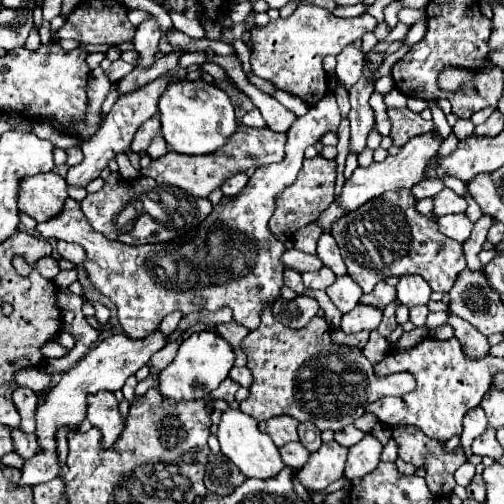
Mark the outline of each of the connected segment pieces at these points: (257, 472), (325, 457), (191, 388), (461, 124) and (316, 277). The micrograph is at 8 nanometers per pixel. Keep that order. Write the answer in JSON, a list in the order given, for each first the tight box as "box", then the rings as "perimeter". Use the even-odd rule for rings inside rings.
[{"box":[216,410,286,480],"perimeter":[[[226,410],[222,414],[216,436],[218,436],[218,442],[220,442],[222,454],[228,456],[246,478],[268,480],[268,478],[278,476],[278,472],[286,466],[282,462],[282,456],[280,456],[280,450],[276,448],[276,444],[266,434],[262,434],[258,430],[258,420],[254,420],[252,416],[240,412],[240,410]]]},{"box":[298,442,348,490],"perimeter":[[[326,442],[316,452],[310,454],[310,460],[304,468],[298,470],[298,480],[308,490],[326,490],[332,482],[344,476],[344,462],[348,456],[348,448],[338,442]]]},{"box":[158,330,236,400],"perimeter":[[[210,330],[194,332],[190,338],[186,338],[180,344],[180,350],[178,350],[176,358],[172,360],[172,364],[168,364],[160,372],[160,376],[158,376],[158,390],[166,398],[174,398],[174,400],[204,398],[212,390],[216,390],[216,386],[228,376],[230,368],[234,366],[234,358],[236,358],[234,348],[220,334],[210,332]]]},{"box":[452,120,474,140],"perimeter":[[[458,120],[452,130],[454,130],[454,136],[456,136],[458,140],[466,140],[466,138],[472,134],[474,124],[472,124],[470,120]]]},{"box":[302,266,336,290],"perimeter":[[[324,266],[324,268],[316,270],[316,272],[304,272],[302,280],[304,280],[304,286],[310,288],[310,290],[324,290],[336,280],[336,274],[330,272],[330,268]]]}]

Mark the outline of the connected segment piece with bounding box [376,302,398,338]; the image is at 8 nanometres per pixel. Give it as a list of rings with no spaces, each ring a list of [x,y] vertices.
[[[392,302],[392,304],[388,304],[388,306],[384,308],[384,318],[382,318],[380,326],[376,328],[378,334],[384,336],[384,338],[388,338],[388,336],[396,330],[396,326],[398,326],[398,322],[396,322],[396,318],[394,318],[394,308],[396,308],[396,304],[398,304],[398,302]]]

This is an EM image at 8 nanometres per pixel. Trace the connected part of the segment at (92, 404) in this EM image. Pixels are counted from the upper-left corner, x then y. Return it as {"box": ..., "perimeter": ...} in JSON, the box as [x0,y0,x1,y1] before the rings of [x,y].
{"box":[86,392,124,448],"perimeter":[[[96,392],[88,396],[88,410],[86,418],[102,432],[102,446],[110,448],[116,438],[120,436],[120,430],[124,426],[124,420],[118,412],[118,400],[112,392]]]}

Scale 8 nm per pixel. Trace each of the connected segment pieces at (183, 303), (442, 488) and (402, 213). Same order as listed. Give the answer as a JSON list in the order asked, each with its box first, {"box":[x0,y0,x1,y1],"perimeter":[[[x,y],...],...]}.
[{"box":[38,96,340,338],"perimeter":[[[324,96],[320,104],[312,106],[310,112],[298,118],[288,130],[284,160],[256,168],[244,192],[240,192],[240,196],[224,196],[194,234],[146,246],[114,242],[88,224],[80,210],[80,202],[74,198],[66,200],[64,210],[56,220],[38,224],[38,232],[44,238],[76,242],[86,250],[88,260],[84,262],[84,268],[88,280],[98,292],[116,304],[120,328],[130,338],[144,338],[146,332],[158,328],[162,318],[174,310],[190,314],[198,310],[218,310],[222,306],[230,306],[234,320],[248,330],[254,330],[260,324],[262,310],[280,300],[280,290],[284,286],[284,266],[280,264],[280,256],[286,248],[268,228],[276,198],[296,180],[306,146],[316,144],[326,132],[336,132],[340,120],[336,96]]]},{"box":[392,426,466,498],"perimeter":[[[396,426],[392,430],[392,436],[398,444],[398,456],[408,462],[408,464],[414,464],[414,466],[424,466],[426,464],[426,482],[428,482],[428,488],[432,490],[434,498],[446,498],[448,494],[452,494],[452,488],[456,486],[454,482],[454,472],[458,470],[458,466],[462,466],[466,462],[466,456],[464,456],[464,450],[462,446],[458,446],[454,452],[444,452],[444,444],[424,436],[424,432],[420,432],[418,428],[412,428],[412,426]]]},{"box":[330,188,466,292],"perimeter":[[[408,188],[384,192],[384,196],[344,214],[332,224],[330,234],[338,242],[348,274],[364,292],[372,292],[378,282],[390,276],[406,274],[420,274],[434,292],[448,292],[452,280],[466,268],[462,244],[444,236],[436,228],[436,220],[416,210],[416,198]]]}]

